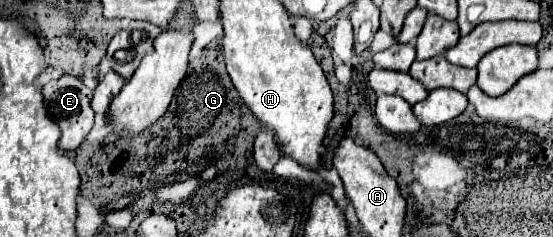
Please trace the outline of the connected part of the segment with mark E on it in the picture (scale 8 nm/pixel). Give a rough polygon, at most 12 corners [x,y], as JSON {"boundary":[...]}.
{"boundary":[[64,75],[42,87],[60,125],[60,149],[80,147],[94,125],[92,89]]}

